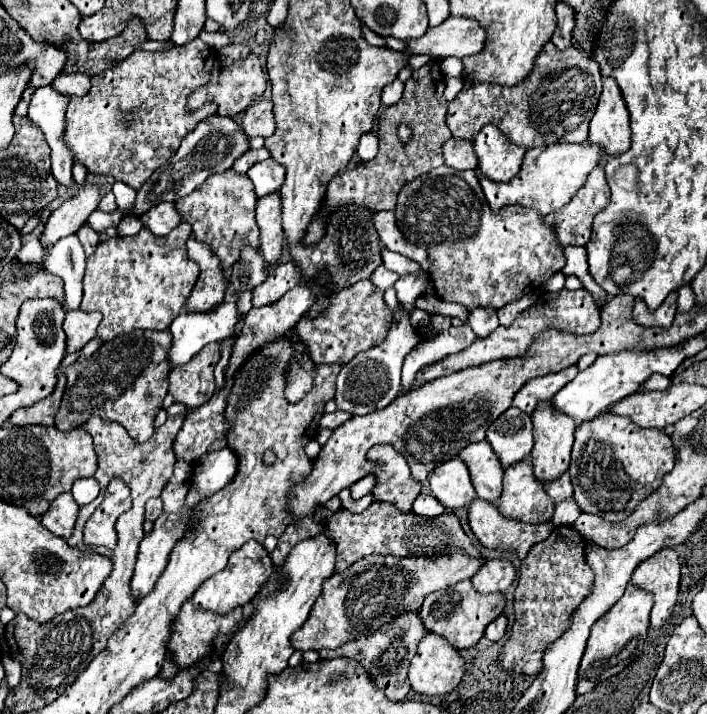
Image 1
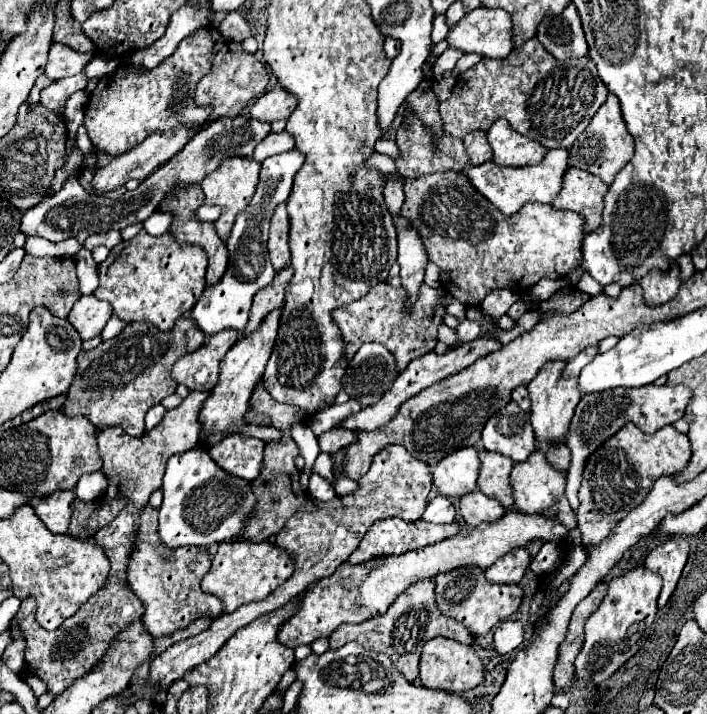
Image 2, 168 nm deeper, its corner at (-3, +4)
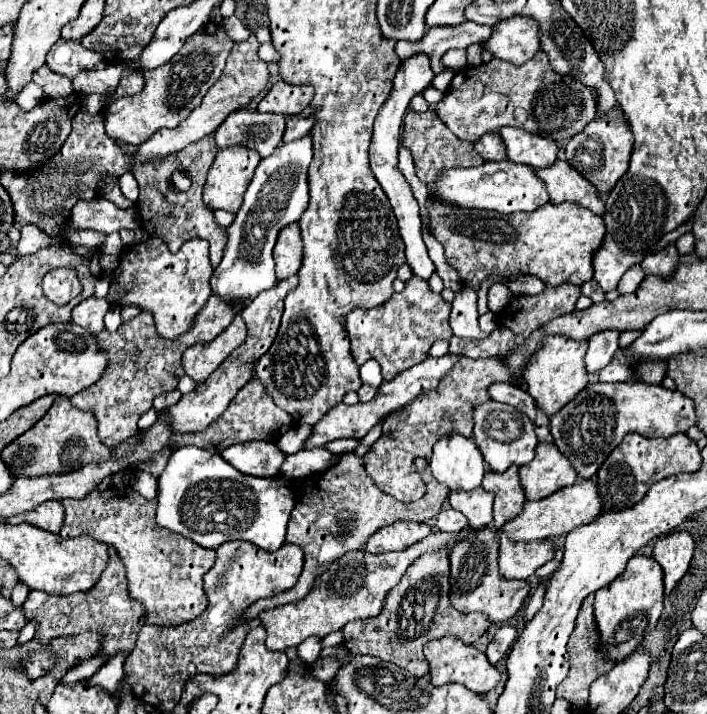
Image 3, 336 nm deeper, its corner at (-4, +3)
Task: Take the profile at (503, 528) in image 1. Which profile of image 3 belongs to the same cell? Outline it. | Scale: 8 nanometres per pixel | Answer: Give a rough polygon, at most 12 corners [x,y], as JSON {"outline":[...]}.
{"outline":[[482,487],[452,491],[452,509],[470,527],[492,523],[494,495]]}

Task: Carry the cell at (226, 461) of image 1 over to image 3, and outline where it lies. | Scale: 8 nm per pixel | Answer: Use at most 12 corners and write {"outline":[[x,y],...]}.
{"outline":[[274,441],[230,445],[220,455],[252,477],[276,477],[288,457]]}

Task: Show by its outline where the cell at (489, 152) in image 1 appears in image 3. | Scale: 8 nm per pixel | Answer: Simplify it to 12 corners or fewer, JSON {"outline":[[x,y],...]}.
{"outline":[[502,127],[506,155],[534,169],[556,161],[554,141]]}

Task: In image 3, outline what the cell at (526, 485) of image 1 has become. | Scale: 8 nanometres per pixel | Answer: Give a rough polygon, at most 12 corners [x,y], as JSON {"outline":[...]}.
{"outline":[[552,443],[520,467],[528,501],[574,483],[574,467]]}

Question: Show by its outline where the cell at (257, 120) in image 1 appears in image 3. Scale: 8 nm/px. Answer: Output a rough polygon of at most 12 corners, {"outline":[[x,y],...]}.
{"outline":[[278,81],[258,103],[260,113],[300,113],[314,95],[310,85]]}

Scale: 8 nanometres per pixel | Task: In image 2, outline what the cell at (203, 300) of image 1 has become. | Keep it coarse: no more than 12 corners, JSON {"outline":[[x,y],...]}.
{"outline":[[177,184],[157,210],[171,212],[177,242],[199,244],[207,256],[207,284],[227,266],[225,242],[211,222],[195,220],[203,190]]}

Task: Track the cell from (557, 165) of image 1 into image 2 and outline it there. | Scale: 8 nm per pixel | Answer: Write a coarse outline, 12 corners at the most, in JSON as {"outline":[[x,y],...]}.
{"outline":[[567,150],[525,168],[495,162],[463,174],[505,216],[527,202],[551,204]]}

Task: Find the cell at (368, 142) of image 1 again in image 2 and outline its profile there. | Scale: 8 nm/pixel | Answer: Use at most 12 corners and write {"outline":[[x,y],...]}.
{"outline":[[385,138],[375,144],[375,150],[391,156],[393,160],[401,156],[397,144]]}

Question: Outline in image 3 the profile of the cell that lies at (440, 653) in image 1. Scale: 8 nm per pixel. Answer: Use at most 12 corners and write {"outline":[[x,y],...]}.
{"outline":[[456,637],[426,643],[432,685],[460,683],[474,693],[500,673]]}

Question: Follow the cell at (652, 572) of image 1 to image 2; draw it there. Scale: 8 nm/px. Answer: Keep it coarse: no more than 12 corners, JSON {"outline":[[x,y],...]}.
{"outline":[[683,536],[661,540],[645,568],[661,574],[659,606],[673,594],[689,556]]}

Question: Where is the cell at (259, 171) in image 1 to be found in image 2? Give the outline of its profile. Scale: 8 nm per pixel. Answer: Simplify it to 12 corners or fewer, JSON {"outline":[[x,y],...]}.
{"outline":[[263,160],[257,192],[227,238],[229,266],[189,316],[207,338],[243,332],[253,294],[273,282],[273,210],[305,164]]}

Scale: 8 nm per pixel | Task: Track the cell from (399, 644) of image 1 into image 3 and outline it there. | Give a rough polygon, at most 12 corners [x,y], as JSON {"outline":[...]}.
{"outline":[[446,549],[426,553],[378,617],[342,627],[350,653],[429,673],[424,643],[490,627],[450,605]]}

